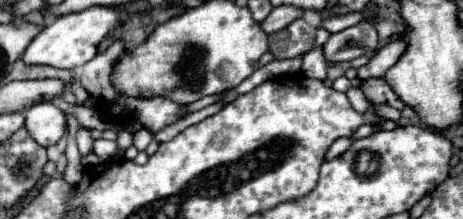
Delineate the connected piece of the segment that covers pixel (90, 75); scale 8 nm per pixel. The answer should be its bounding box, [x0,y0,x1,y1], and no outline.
[81,41,123,101]

